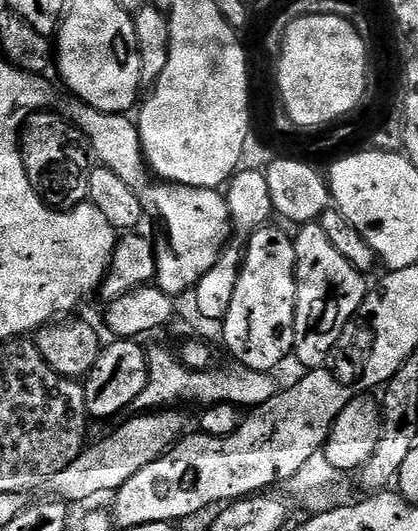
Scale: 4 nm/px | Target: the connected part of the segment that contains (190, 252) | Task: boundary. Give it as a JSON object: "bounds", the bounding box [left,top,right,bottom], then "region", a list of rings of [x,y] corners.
{"bounds":[86,108,232,295],"region":[[[88,108],[86,112],[86,136],[95,137],[94,160],[102,168],[113,171],[113,175],[118,175],[135,192],[144,214],[150,220],[152,217],[159,228],[159,238],[156,236],[153,241],[158,288],[172,295],[180,295],[186,289],[187,292],[194,290],[202,276],[217,263],[219,253],[232,236],[226,196],[219,189],[194,189],[188,185],[172,185],[153,179],[147,159],[143,155],[139,134],[133,131],[132,118],[130,121],[130,116],[112,113],[109,117],[111,125],[103,129],[104,114],[92,108]]]}

